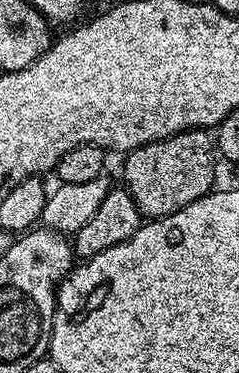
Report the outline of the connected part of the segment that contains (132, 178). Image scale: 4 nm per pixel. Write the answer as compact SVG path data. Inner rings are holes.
M206 129L176 132L173 136L134 148L124 157L123 186L131 194L142 217L170 216L214 191L213 156L215 160L215 140Z

